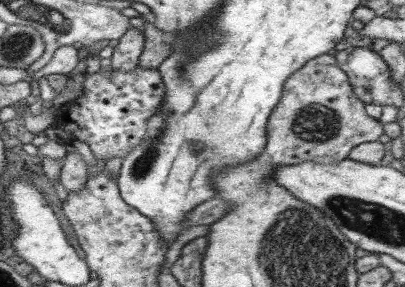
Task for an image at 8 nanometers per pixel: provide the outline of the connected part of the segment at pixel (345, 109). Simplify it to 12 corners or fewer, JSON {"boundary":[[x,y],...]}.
{"boundary":[[336,57],[285,81],[267,121],[277,166],[329,165],[377,141]]}

